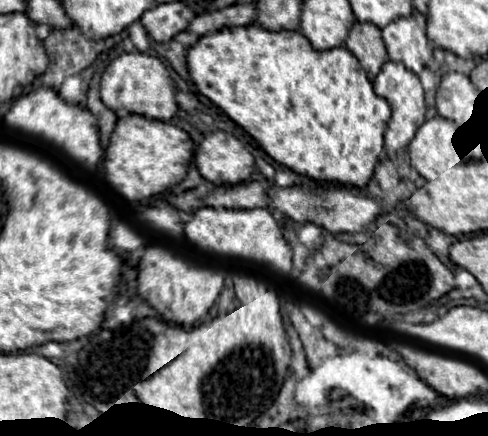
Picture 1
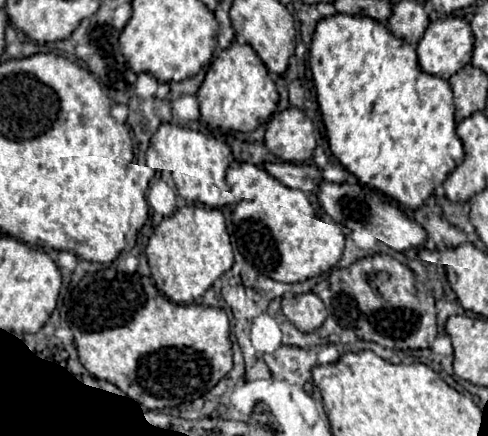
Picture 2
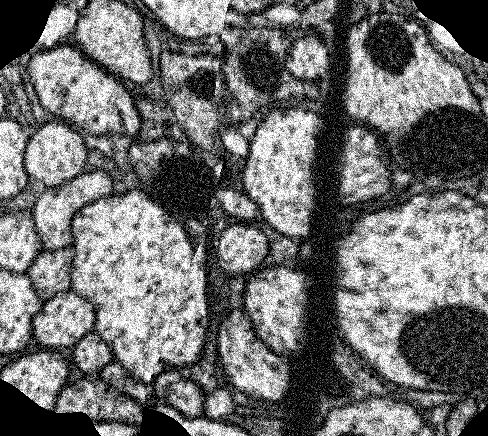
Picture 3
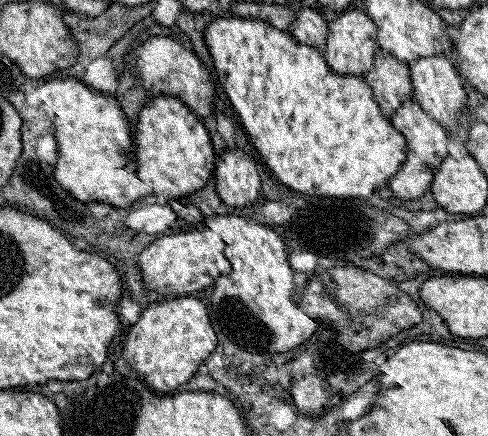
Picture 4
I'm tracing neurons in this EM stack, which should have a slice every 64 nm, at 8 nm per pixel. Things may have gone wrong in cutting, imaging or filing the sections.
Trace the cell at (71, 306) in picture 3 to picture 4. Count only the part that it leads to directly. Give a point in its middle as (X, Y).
(352, 44)

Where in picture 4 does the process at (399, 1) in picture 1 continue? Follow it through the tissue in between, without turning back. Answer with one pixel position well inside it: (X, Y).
(408, 30)

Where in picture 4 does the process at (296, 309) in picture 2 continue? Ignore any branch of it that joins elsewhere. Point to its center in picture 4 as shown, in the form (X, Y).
(312, 393)

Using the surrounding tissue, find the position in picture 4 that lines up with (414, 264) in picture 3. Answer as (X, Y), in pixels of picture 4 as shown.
(56, 309)

